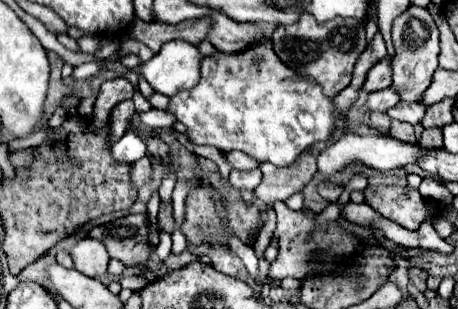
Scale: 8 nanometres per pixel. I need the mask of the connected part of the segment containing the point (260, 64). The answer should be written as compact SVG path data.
M270 40L240 54L206 56L198 86L172 96L168 108L188 128L190 142L216 146L222 152L240 150L276 166L288 166L308 146L328 140L338 122L332 100L324 96L320 84L282 64Z

